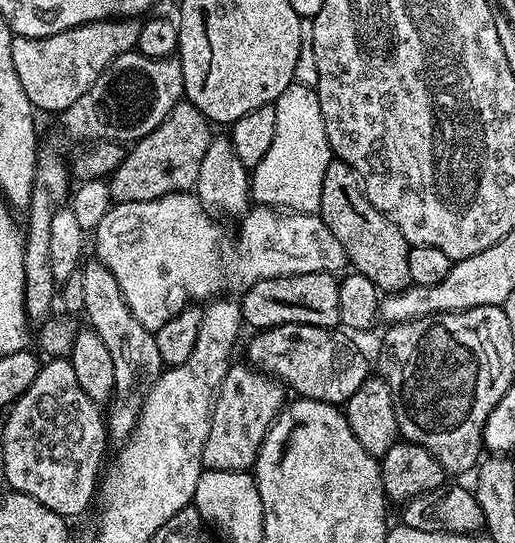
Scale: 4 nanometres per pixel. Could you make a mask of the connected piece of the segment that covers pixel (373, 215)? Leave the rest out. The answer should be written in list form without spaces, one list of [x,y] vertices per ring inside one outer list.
[[[338,159],[332,160],[321,187],[321,207],[317,216],[329,231],[333,231],[333,235],[337,235],[350,268],[365,275],[365,279],[373,282],[384,294],[398,293],[412,284],[412,246],[408,245],[403,232],[384,213],[377,211],[377,207],[373,207],[353,166]]]

